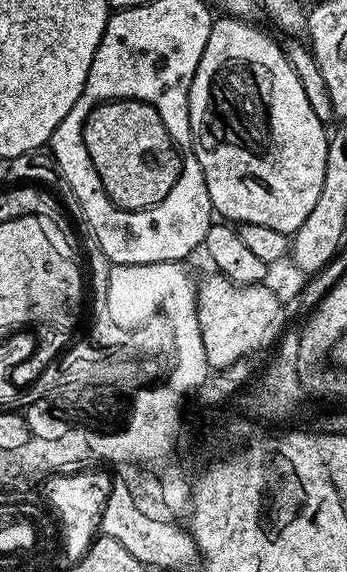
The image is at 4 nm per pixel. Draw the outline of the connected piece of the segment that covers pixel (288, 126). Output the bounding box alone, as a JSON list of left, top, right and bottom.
[189,16,330,236]

